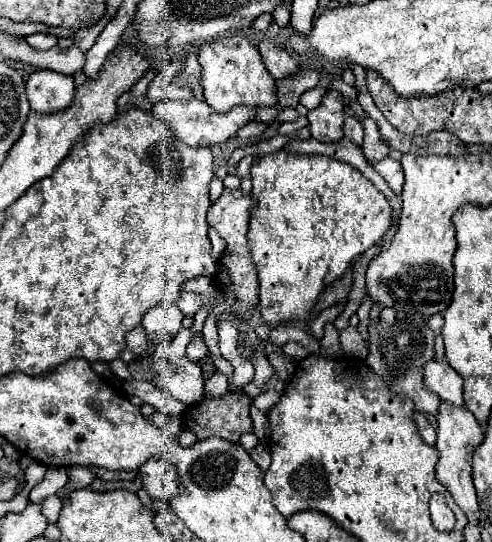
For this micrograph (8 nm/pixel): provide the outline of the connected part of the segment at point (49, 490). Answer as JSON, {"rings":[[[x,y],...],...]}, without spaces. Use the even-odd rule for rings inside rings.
{"rings":[[[48,468],[44,480],[32,488],[30,502],[42,502],[46,496],[62,490],[66,486],[66,482],[68,482],[68,474],[64,468]]]}

